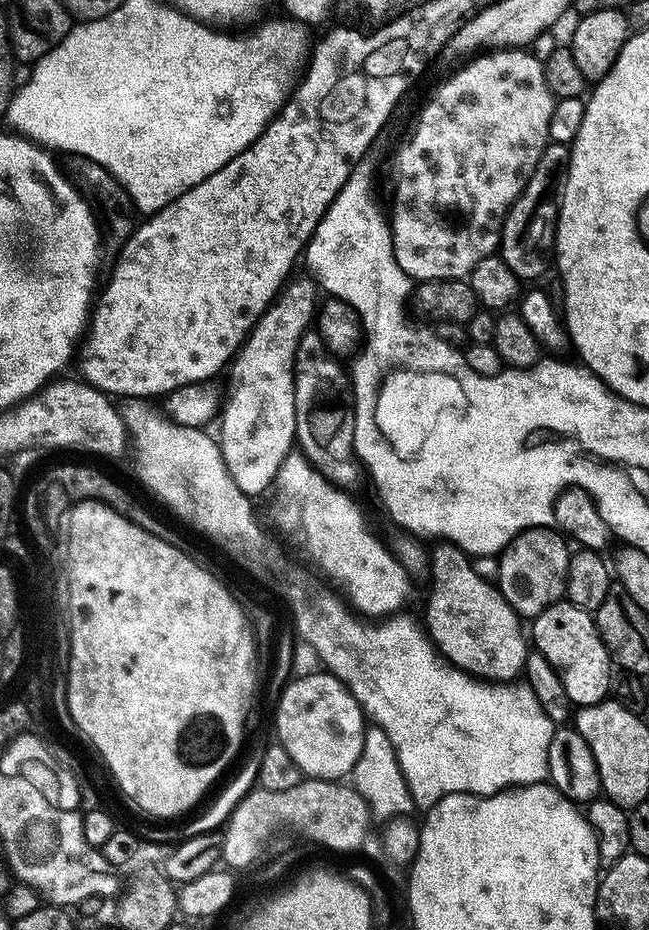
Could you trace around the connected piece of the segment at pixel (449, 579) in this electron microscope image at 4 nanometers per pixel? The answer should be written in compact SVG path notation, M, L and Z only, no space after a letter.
M441 543L440 552L431 553L430 577L432 576L432 593L428 596L428 609L422 615L426 631L432 643L447 656L456 667L474 676L489 679L493 682L510 682L524 671L530 646L526 641L526 632L520 629L521 617L506 602L499 587L493 581L478 578L468 553L456 544Z

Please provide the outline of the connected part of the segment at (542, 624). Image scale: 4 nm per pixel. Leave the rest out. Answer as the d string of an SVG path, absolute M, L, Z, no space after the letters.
M557 602L542 610L531 624L530 640L535 651L542 653L546 662L554 666L573 705L596 704L609 695L614 665L612 655L606 650L600 631L596 629L593 613L567 602Z

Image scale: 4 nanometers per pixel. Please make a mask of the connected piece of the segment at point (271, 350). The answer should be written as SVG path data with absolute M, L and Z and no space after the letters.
M284 322L284 346L278 340L272 340L274 344L262 342L262 338L270 338L270 336L255 336L254 333L249 332L248 339L244 341L235 357L236 376L240 381L237 382L229 402L227 399L222 415L219 417L218 443L230 475L248 497L256 498L259 492L264 492L267 488L269 491L273 487L279 468L284 466L288 460L286 459L288 451L294 448L296 439L296 377L294 375L296 347L309 328L309 324L300 326L296 322Z

